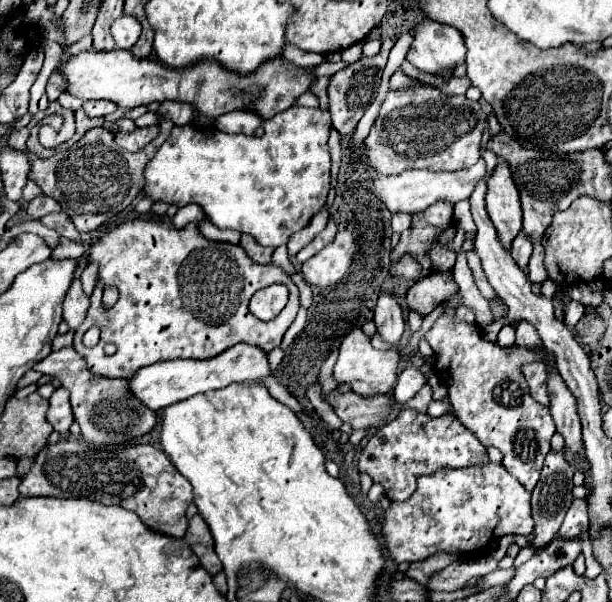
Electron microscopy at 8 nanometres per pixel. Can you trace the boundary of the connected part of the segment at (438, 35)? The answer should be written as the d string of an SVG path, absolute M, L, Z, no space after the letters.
M433 20L415 26L415 40L407 52L407 60L421 72L441 74L465 62L463 36L457 28Z

